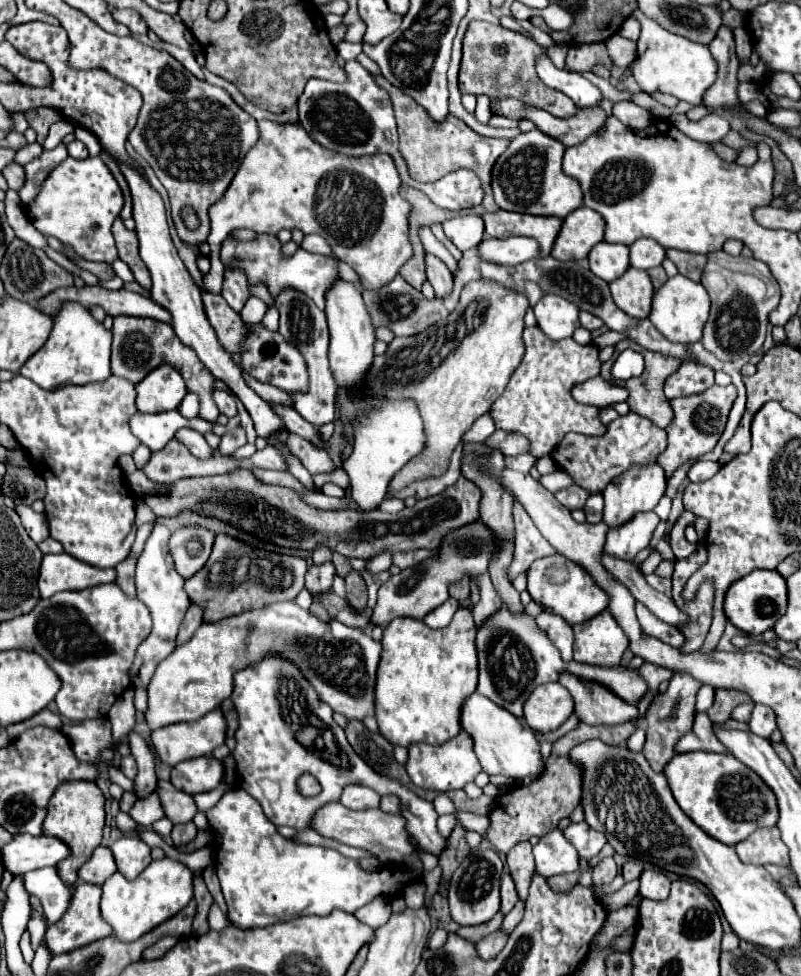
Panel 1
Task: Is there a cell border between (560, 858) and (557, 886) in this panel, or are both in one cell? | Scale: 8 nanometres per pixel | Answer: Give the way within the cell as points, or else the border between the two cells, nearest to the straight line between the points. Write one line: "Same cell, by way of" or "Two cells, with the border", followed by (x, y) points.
Two cells, with the border (547, 880), (555, 875), (569, 874), (579, 870)

